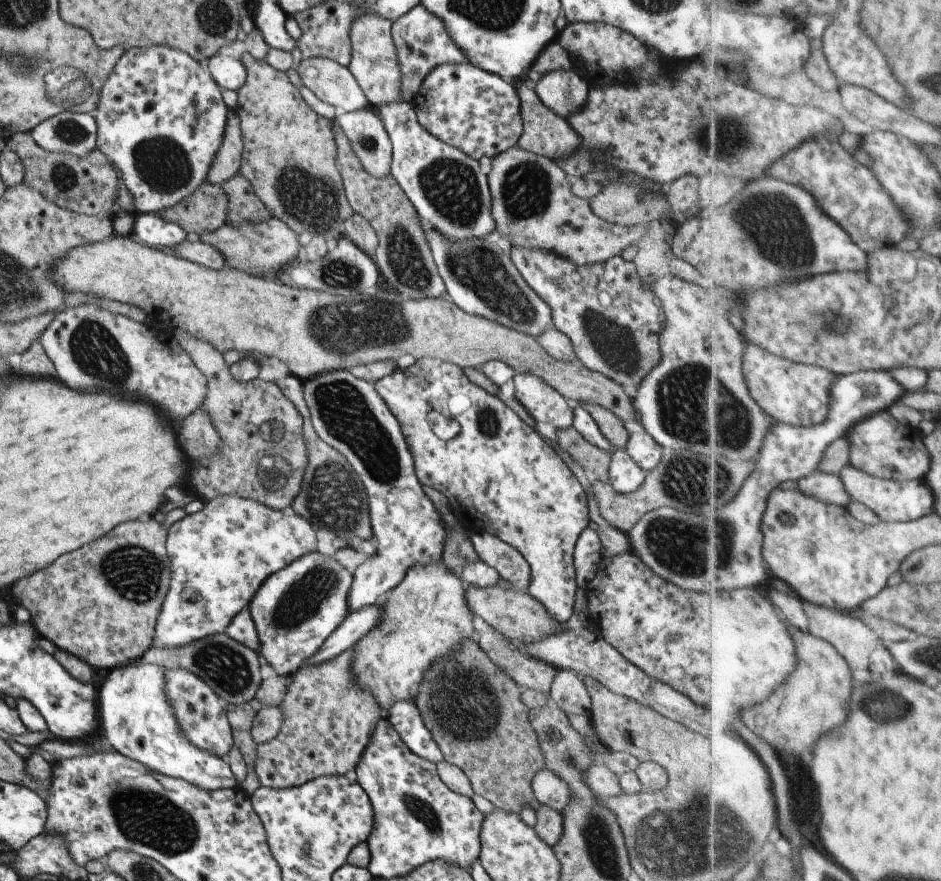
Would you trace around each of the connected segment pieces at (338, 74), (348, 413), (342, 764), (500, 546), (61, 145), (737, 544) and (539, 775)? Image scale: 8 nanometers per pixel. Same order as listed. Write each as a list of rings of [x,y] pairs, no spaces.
[[[301,58],[295,71],[302,86],[307,87],[321,102],[331,104],[337,112],[348,113],[369,106],[348,67],[330,58]]]
[[[338,370],[312,376],[302,381],[302,387],[311,426],[316,435],[345,457],[363,483],[368,496],[368,515],[375,554],[368,556],[352,574],[351,588],[346,600],[348,612],[351,612],[364,604],[375,605],[377,598],[392,589],[411,567],[437,563],[441,559],[447,532],[442,516],[429,497],[421,491],[420,482],[414,473],[413,459],[407,450],[398,422],[375,392],[374,385],[354,377],[348,370]]]
[[[352,648],[317,667],[299,668],[287,679],[284,697],[279,704],[284,716],[283,723],[275,738],[256,746],[254,771],[261,787],[286,789],[301,786],[327,775],[344,777],[355,768],[371,729],[383,713],[367,691],[359,691],[354,686],[351,659]]]
[[[473,532],[469,534],[468,539],[481,562],[494,568],[498,576],[510,584],[510,588],[523,591],[524,593],[528,590],[530,583],[528,562],[512,546],[485,532]]]
[[[61,110],[55,116],[39,121],[30,132],[31,138],[42,148],[50,153],[66,152],[73,156],[82,157],[90,150],[96,148],[96,124],[90,113],[72,113]]]
[[[863,370],[863,372],[855,374],[838,375],[835,384],[831,386],[830,416],[823,424],[812,427],[794,427],[779,423],[768,416],[774,426],[770,428],[766,442],[763,443],[762,450],[759,452],[757,470],[746,480],[738,495],[730,500],[727,506],[721,508],[717,513],[684,513],[673,507],[649,511],[624,534],[627,537],[628,548],[631,548],[631,552],[635,553],[643,564],[646,564],[656,575],[688,591],[717,592],[757,586],[759,576],[769,576],[765,562],[763,562],[763,553],[759,550],[762,550],[764,544],[762,520],[771,493],[783,482],[799,481],[803,477],[817,472],[821,461],[825,458],[827,447],[830,447],[831,443],[847,436],[854,424],[869,418],[876,412],[889,410],[906,392],[909,391],[900,382],[897,382],[889,371]]]
[[[538,770],[531,779],[534,797],[539,803],[550,806],[562,814],[564,806],[570,799],[570,789],[556,774],[550,770]]]

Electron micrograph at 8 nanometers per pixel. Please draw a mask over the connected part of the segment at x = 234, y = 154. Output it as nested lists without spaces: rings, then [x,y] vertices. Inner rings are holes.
[[[228,108],[223,140],[207,171],[205,182],[210,185],[220,185],[229,180],[238,172],[241,153],[242,136],[237,112]]]

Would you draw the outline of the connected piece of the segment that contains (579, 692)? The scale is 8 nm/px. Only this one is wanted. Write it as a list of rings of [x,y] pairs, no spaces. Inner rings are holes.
[[[558,669],[548,690],[549,700],[568,716],[589,716],[590,696],[580,675],[569,669]]]

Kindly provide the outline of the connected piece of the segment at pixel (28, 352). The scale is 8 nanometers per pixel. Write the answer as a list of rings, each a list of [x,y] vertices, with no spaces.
[[[34,340],[21,354],[8,358],[15,374],[23,377],[47,377],[56,380],[53,363],[47,358],[39,340]]]

